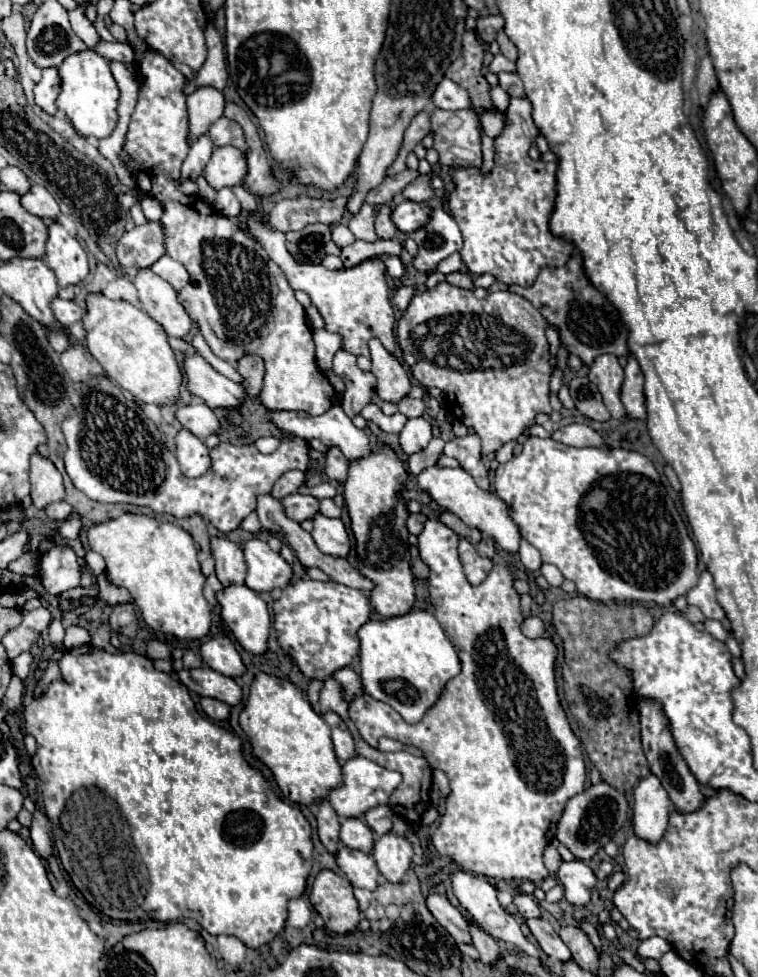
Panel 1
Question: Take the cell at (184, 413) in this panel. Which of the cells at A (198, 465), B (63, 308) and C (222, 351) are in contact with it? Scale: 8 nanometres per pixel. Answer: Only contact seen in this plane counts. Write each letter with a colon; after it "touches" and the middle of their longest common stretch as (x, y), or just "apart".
A: touches (193, 433)
B: apart
C: apart

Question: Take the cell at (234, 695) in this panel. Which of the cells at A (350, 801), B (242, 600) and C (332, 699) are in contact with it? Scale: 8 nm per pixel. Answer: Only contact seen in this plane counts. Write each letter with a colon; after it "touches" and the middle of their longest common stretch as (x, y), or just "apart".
A: apart
B: apart
C: apart

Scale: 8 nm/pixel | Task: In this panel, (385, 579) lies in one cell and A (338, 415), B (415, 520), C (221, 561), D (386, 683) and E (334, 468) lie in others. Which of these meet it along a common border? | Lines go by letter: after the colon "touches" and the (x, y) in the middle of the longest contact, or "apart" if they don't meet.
A: touches (363, 457)
B: touches (406, 525)
C: apart
D: touches (398, 615)
E: touches (347, 473)

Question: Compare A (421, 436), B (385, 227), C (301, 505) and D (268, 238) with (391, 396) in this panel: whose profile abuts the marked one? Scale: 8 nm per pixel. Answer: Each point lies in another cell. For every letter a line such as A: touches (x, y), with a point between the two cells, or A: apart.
A: apart
B: apart
C: apart
D: touches (381, 345)

